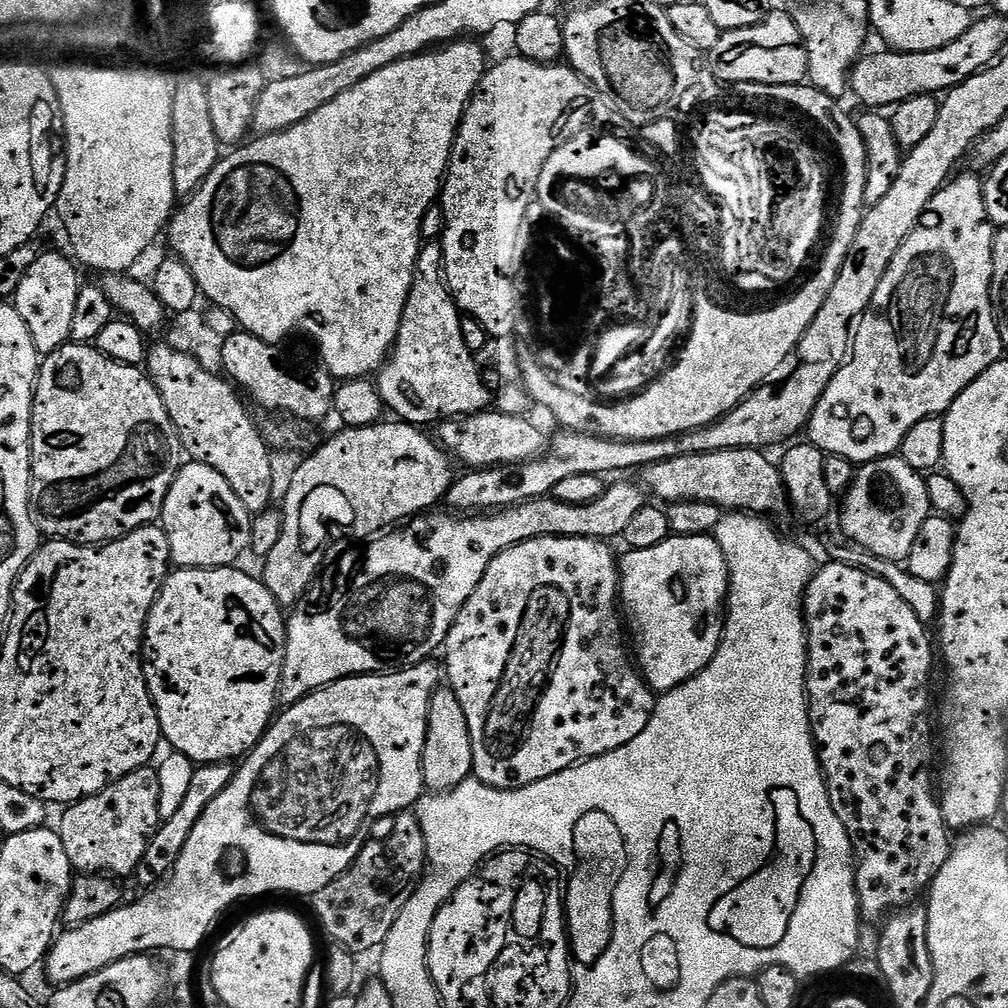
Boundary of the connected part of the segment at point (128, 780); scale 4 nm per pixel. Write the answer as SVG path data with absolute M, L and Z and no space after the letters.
M145 766L118 778L106 790L88 796L77 804L69 804L63 809L58 823L58 831L62 838L62 847L66 849L66 858L70 858L73 869L80 874L107 874L113 878L131 877L135 873L138 862L142 862L142 854L146 854L146 846L154 838L162 821L158 814L158 774L155 767Z

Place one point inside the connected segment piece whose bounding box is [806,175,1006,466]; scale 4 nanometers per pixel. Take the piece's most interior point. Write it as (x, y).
(931, 329)

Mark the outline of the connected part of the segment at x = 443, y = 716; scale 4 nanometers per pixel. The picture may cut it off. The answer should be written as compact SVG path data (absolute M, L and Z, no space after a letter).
M447 686L436 689L428 711L426 726L426 742L422 754L422 778L424 787L429 793L449 792L473 775L474 750L470 738L470 726L466 722L466 714L462 714L462 702Z

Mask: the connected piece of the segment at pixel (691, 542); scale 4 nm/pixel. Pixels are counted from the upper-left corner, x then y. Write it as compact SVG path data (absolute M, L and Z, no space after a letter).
M669 535L667 540L658 542L658 546L650 546L646 550L638 550L637 548L625 551L625 556L621 555L618 560L620 570L620 594L619 599L622 601L623 611L626 613L626 620L632 623L632 632L630 628L630 636L636 640L640 640L640 660L638 656L638 667L644 677L644 680L652 689L653 693L663 694L674 690L682 682L686 682L690 678L694 678L701 672L705 666L714 658L714 654L720 645L720 636L724 633L724 616L722 613L726 608L728 599L728 563L722 554L722 550L718 546L715 535L706 536L678 536Z

